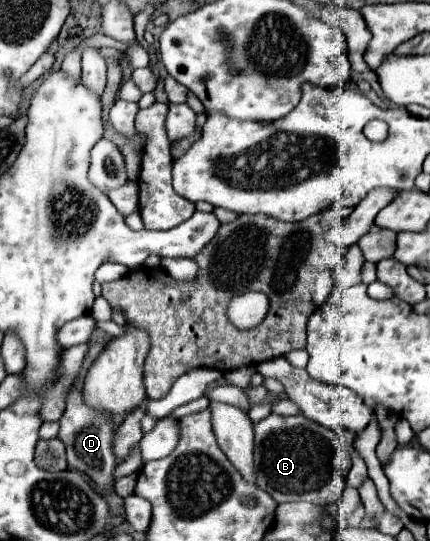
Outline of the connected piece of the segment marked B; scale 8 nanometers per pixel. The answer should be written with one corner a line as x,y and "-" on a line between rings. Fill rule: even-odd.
268,415
266,419
254,423
254,433
256,485
262,491
270,493
276,503
310,501
316,505
328,505
340,501
340,495
346,485
346,475
352,467
342,435
320,427
318,423
302,415
-
322,463
332,465
320,467

